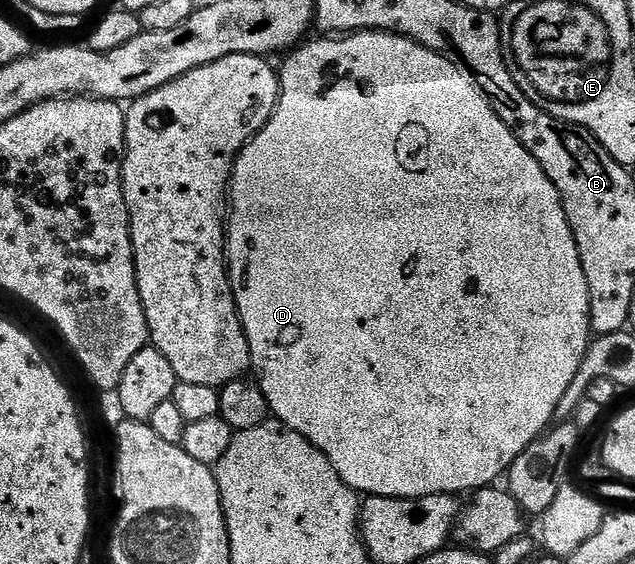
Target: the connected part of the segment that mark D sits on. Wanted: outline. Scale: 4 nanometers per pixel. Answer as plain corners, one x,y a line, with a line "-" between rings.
356,31
342,37
318,38
304,42
284,58
288,59
283,63
283,71
281,67
278,72
279,100
275,112
269,117
267,124
241,148
235,159
235,167
231,170
229,214
225,219
225,258
231,276
231,292
235,295
235,304
239,310
239,320
249,341
254,382
258,383
261,393
265,393
268,412
278,422
284,423
290,431
301,433
301,437
321,449
321,453
329,457
333,469
337,469
341,481
357,493
394,499
420,499
426,495
449,495
460,493
459,491
474,493
480,487
489,487
502,480
513,461
517,461
519,454
552,426
557,405
561,397
565,397
565,389
569,389
573,377
577,377
577,369
581,369
587,345
593,338
589,285
585,281
585,269
581,265
573,229
565,217
561,197
553,181
545,177
545,169
537,165
537,157
533,157
533,153
529,153
529,149
525,149
525,145
517,141
505,121
501,121
501,117
497,117
497,113
491,108
491,100
487,98
486,93
454,58
429,49
412,39
406,39
404,35
394,35
391,31

